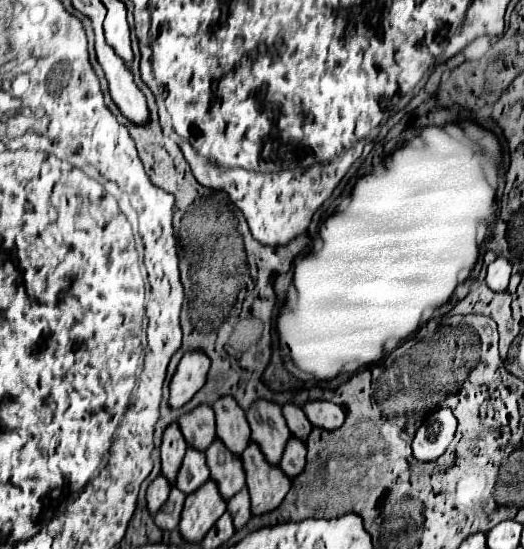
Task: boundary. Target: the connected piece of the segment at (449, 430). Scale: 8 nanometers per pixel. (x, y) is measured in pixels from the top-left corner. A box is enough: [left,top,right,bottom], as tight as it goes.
[413,409,457,461]

